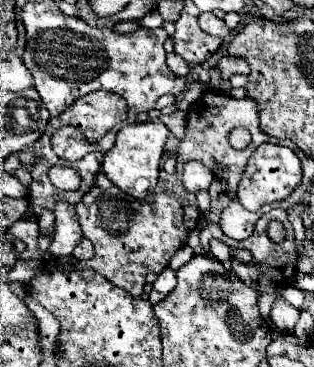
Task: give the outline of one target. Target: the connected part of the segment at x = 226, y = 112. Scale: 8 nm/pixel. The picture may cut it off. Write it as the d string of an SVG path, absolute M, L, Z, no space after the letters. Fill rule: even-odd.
M206 92L204 100L198 100L192 104L188 116L186 116L186 132L184 138L178 142L176 148L176 156L180 162L188 164L192 160L202 162L210 172L216 174L216 178L220 182L226 182L224 194L228 194L230 198L236 198L236 188L238 182L242 178L244 166L250 158L250 154L256 150L256 146L260 146L262 142L278 142L278 138L270 138L266 132L260 130L260 110L258 110L258 102L254 98L232 98L224 92ZM234 128L246 128L252 134L252 142L248 148L244 150L236 150L230 146L228 142L228 134Z

